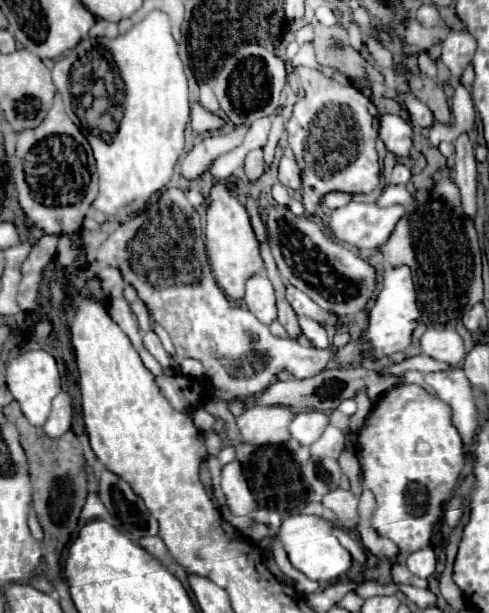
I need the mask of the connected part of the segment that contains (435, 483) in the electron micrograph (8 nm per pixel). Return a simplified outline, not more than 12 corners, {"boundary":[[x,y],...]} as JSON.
{"boundary":[[397,385],[355,433],[371,527],[429,545],[465,467],[451,407]]}

